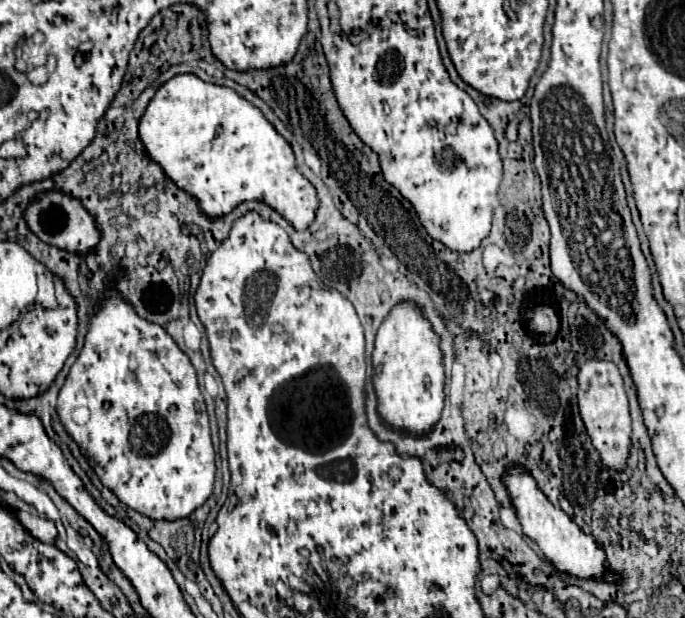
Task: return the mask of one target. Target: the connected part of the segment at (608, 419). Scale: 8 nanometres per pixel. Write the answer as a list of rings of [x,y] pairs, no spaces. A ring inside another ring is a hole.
[[[586,361],[578,373],[578,405],[580,415],[584,419],[586,431],[598,449],[602,463],[610,469],[624,469],[624,461],[628,459],[628,449],[632,445],[630,435],[630,413],[628,413],[628,397],[624,391],[622,375],[618,367],[610,361]]]

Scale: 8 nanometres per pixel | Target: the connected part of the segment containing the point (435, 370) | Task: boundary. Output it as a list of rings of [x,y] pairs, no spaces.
[[[400,301],[396,303],[386,319],[382,321],[376,347],[372,353],[374,365],[374,389],[378,395],[378,413],[382,419],[394,429],[412,429],[412,433],[428,433],[432,425],[440,419],[444,407],[444,365],[442,365],[444,351],[440,349],[440,335],[434,333],[432,323],[426,319],[422,309],[414,301]]]

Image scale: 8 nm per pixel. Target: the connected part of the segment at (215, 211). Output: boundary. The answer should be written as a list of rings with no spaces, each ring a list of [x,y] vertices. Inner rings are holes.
[[[190,73],[174,75],[148,103],[148,109],[140,119],[140,139],[144,141],[148,155],[162,165],[164,173],[180,185],[180,189],[188,189],[188,193],[200,201],[200,209],[204,209],[206,217],[220,217],[232,211],[240,201],[248,199],[258,199],[274,207],[296,231],[304,231],[316,217],[316,187],[298,171],[290,143],[274,129],[256,105],[230,87],[202,81]]]

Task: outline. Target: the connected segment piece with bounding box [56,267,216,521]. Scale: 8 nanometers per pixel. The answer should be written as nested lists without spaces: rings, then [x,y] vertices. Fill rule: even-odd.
[[[112,267],[106,275],[106,287],[88,321],[84,347],[60,389],[56,411],[68,435],[78,443],[80,451],[88,455],[86,459],[104,487],[108,487],[124,505],[148,519],[176,521],[188,517],[212,495],[216,467],[206,403],[198,389],[196,371],[190,359],[160,325],[142,319],[130,301],[116,289],[116,283],[124,277],[126,271],[122,267]],[[82,405],[90,409],[90,419],[84,425],[78,425],[72,421],[72,411]]]

